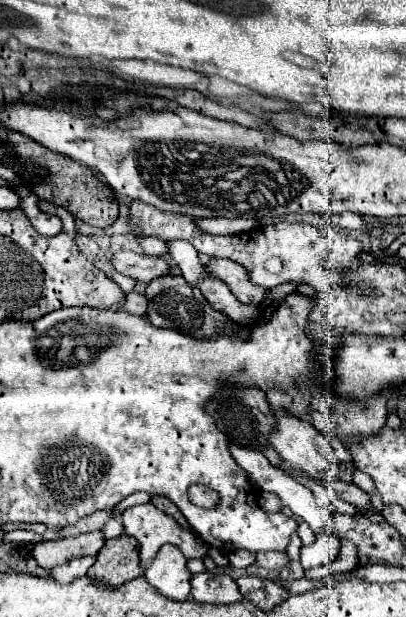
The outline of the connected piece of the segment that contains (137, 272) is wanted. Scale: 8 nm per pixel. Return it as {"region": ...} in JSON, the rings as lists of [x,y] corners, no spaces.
{"region":[[[118,251],[112,257],[112,265],[118,273],[144,283],[168,273],[168,263],[162,257],[148,257],[132,251]]]}

